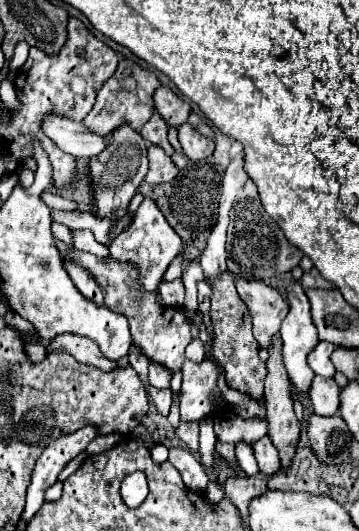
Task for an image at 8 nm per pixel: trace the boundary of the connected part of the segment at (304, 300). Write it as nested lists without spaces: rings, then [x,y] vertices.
[[[290,281],[290,285],[286,287],[286,297],[288,297],[288,305],[290,305],[290,311],[286,315],[286,319],[282,321],[282,329],[280,329],[280,337],[282,337],[282,353],[284,353],[284,365],[286,365],[286,371],[288,371],[288,377],[290,381],[294,383],[294,387],[300,391],[300,393],[308,393],[308,387],[310,387],[310,381],[314,377],[312,369],[308,367],[306,363],[306,355],[312,351],[312,347],[318,343],[318,335],[316,335],[316,327],[312,323],[312,317],[310,317],[310,303],[308,303],[308,297],[302,289],[302,285],[298,281]]]

